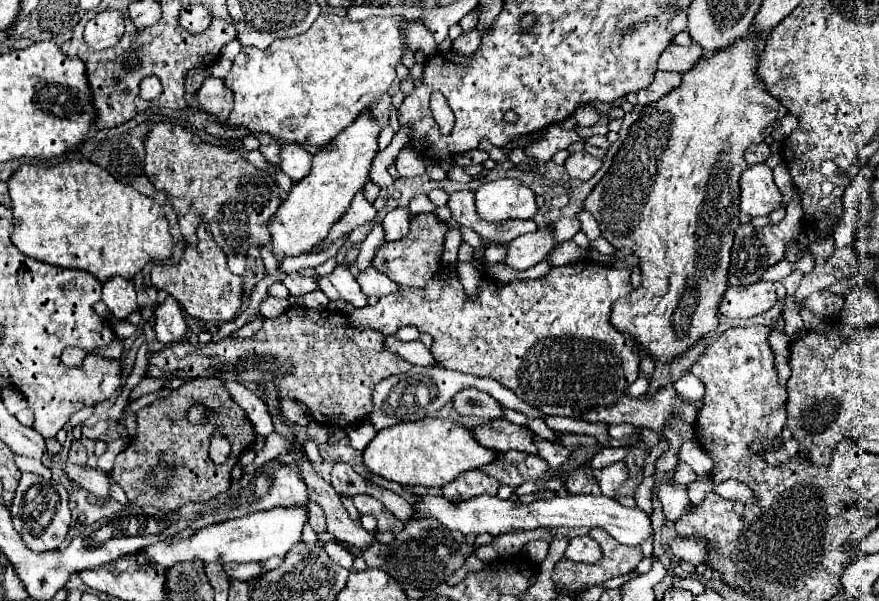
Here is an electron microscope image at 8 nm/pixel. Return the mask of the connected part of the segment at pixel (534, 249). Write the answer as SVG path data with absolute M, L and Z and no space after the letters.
M539 228L533 234L525 234L509 242L503 264L513 270L527 270L547 258L553 244L553 232L549 232L547 228Z

